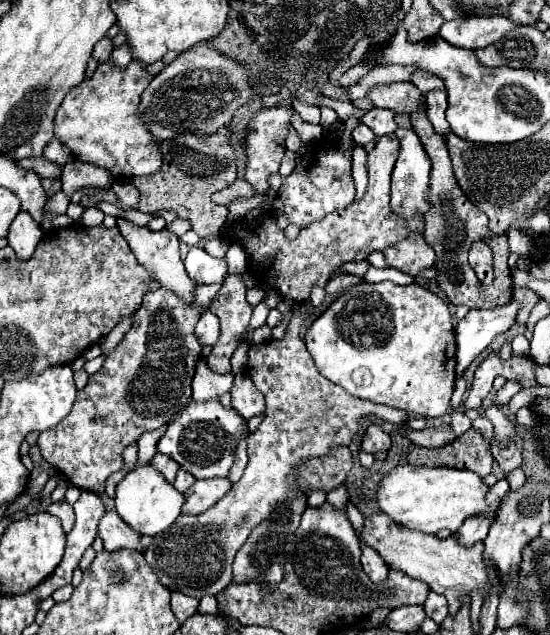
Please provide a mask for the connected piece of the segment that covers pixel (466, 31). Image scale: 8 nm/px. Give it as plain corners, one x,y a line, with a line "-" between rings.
463,16
459,20
443,22
439,36
457,48
485,48
497,42
505,32
517,28
513,20
505,16

